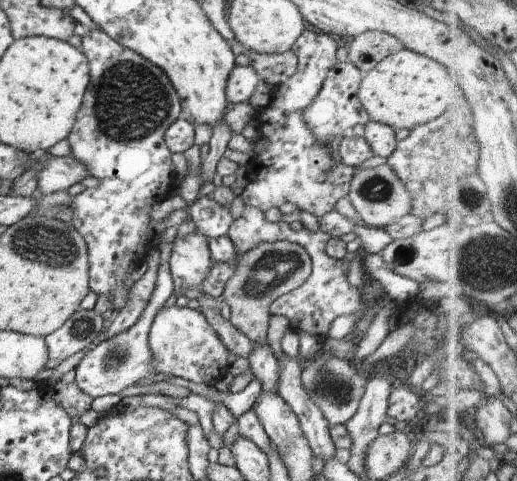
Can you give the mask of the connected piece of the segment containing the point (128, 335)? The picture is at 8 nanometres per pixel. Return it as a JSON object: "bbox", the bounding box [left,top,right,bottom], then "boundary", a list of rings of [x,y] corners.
{"bbox":[75,318,152,399],"boundary":[[[138,318],[134,326],[126,328],[114,338],[106,338],[88,353],[83,355],[76,369],[75,383],[78,388],[93,399],[105,394],[117,394],[138,383],[148,372],[148,364],[152,360],[149,339],[150,326],[146,326],[146,318]]]}

